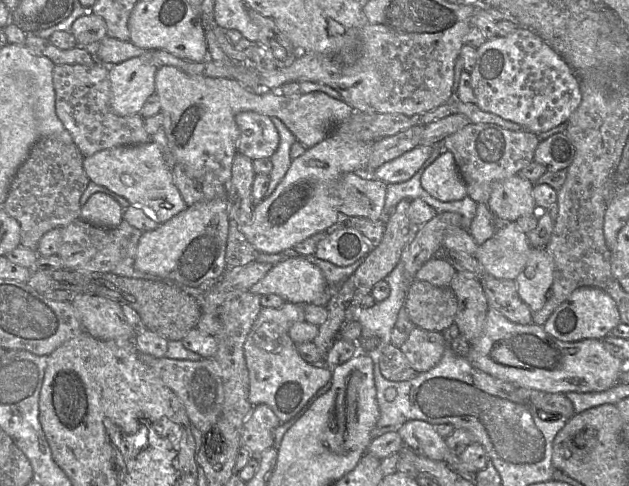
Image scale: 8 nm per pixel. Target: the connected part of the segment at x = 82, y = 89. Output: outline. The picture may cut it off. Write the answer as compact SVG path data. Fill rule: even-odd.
M97 63L94 66L55 65L53 84L56 93L56 113L85 158L116 146L153 142L153 135L146 131L145 118L141 114L119 116L113 111L107 65L103 63Z

